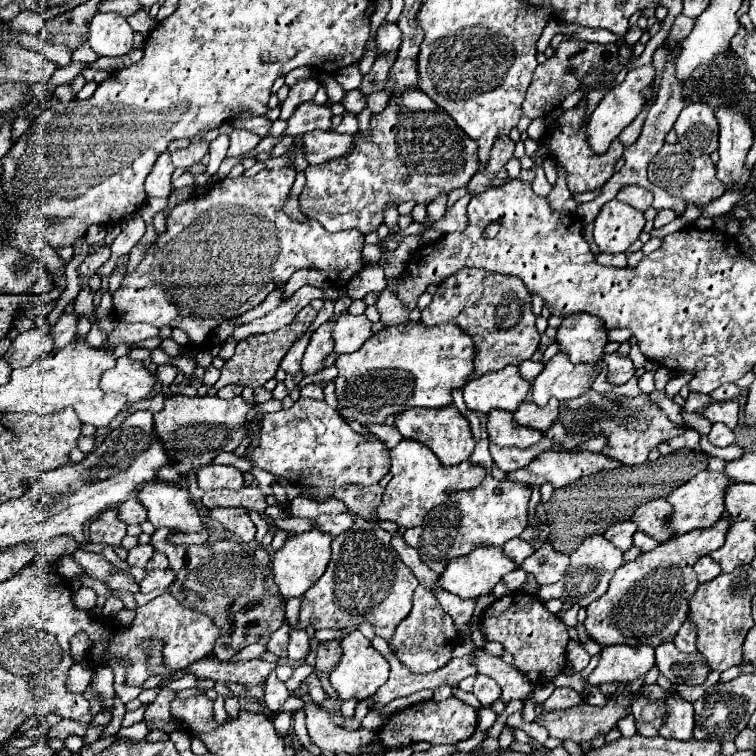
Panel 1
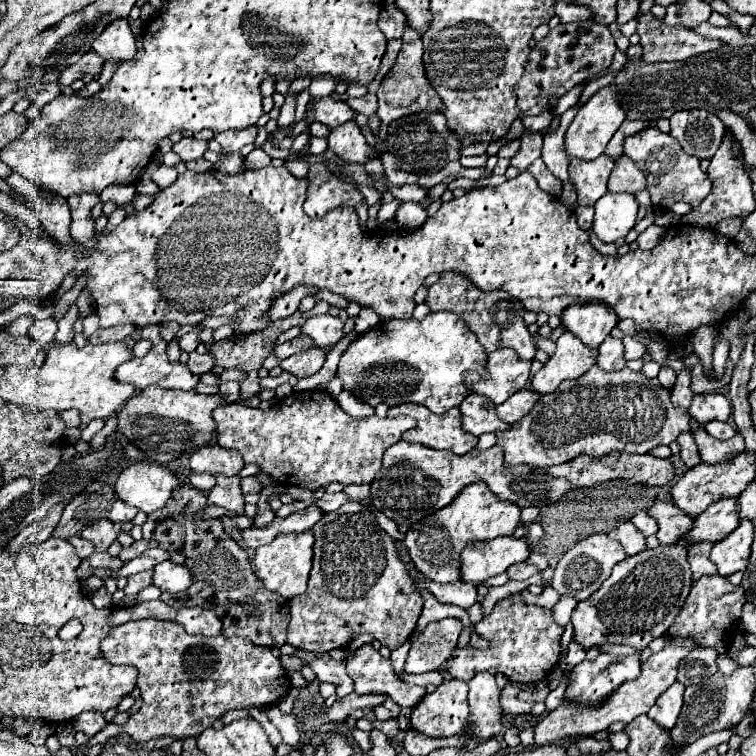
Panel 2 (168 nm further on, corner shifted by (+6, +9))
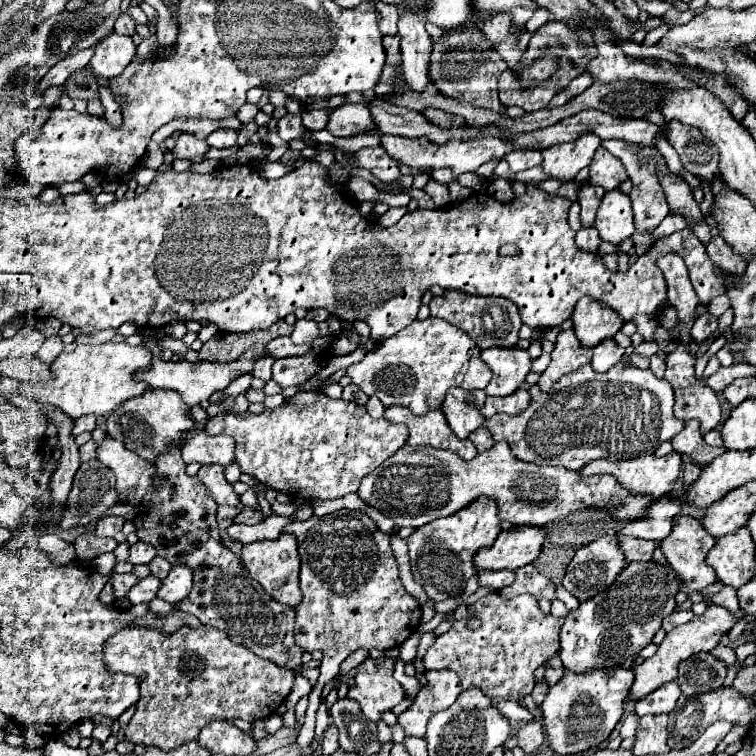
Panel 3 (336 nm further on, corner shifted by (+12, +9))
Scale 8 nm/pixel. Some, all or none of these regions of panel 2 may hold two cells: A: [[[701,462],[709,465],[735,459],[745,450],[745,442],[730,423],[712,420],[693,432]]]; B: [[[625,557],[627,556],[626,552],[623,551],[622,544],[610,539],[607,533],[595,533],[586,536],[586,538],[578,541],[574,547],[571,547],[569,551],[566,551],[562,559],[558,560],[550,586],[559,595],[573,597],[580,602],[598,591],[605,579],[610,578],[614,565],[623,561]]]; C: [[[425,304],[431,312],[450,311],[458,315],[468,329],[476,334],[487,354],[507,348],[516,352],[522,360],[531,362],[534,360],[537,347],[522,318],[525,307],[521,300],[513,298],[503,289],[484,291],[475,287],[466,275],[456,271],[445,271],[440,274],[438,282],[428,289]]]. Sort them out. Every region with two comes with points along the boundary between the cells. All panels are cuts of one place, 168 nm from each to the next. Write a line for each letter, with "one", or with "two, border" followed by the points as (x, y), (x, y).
A: two, border (702, 425), (714, 438), (726, 439), (737, 433)
B: one
C: one

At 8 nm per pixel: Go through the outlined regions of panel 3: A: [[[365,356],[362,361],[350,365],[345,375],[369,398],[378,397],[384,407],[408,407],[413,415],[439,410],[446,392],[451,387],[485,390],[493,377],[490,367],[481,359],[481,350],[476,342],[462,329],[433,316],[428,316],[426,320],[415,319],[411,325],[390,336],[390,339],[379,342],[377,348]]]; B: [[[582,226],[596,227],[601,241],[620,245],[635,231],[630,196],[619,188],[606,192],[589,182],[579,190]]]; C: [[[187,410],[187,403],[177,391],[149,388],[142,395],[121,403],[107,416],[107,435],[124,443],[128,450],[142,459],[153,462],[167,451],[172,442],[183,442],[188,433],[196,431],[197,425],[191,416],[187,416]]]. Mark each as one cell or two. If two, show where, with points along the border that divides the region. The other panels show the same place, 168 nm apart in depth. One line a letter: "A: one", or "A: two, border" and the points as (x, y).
A: one
B: two, border (606, 192), (597, 208), (594, 220), (595, 225)
C: one

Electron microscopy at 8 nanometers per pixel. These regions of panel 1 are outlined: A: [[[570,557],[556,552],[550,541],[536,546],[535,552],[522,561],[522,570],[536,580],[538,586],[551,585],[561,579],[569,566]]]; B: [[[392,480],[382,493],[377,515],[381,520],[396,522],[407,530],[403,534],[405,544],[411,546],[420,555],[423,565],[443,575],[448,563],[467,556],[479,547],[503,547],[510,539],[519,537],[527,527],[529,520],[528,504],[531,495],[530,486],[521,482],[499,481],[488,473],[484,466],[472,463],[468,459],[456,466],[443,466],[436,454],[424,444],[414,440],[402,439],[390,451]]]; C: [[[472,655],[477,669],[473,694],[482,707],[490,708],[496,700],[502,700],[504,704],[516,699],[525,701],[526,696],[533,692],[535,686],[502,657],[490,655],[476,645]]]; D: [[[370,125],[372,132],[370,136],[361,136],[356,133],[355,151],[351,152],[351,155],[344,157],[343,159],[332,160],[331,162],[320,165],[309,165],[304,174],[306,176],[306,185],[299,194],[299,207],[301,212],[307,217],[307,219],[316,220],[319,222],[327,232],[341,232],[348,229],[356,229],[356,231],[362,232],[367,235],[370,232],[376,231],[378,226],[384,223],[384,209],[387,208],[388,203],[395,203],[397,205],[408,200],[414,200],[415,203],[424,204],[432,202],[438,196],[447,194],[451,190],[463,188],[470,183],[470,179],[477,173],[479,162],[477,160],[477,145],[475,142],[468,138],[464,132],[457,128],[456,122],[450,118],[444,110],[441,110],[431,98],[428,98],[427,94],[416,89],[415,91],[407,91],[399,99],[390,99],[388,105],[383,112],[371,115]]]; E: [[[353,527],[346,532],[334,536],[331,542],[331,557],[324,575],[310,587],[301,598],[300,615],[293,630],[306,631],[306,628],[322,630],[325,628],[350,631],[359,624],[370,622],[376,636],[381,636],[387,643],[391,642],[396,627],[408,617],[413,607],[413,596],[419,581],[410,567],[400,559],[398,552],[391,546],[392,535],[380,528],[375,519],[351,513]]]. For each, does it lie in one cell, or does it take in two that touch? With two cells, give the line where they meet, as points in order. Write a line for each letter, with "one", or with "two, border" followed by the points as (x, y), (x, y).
A: one
B: two, border (489, 473), (480, 485), (454, 491), (446, 502), (435, 506), (420, 524), (407, 529)
C: two, border (477, 674), (484, 673), (497, 684), (502, 692), (501, 699)
D: one
E: one

